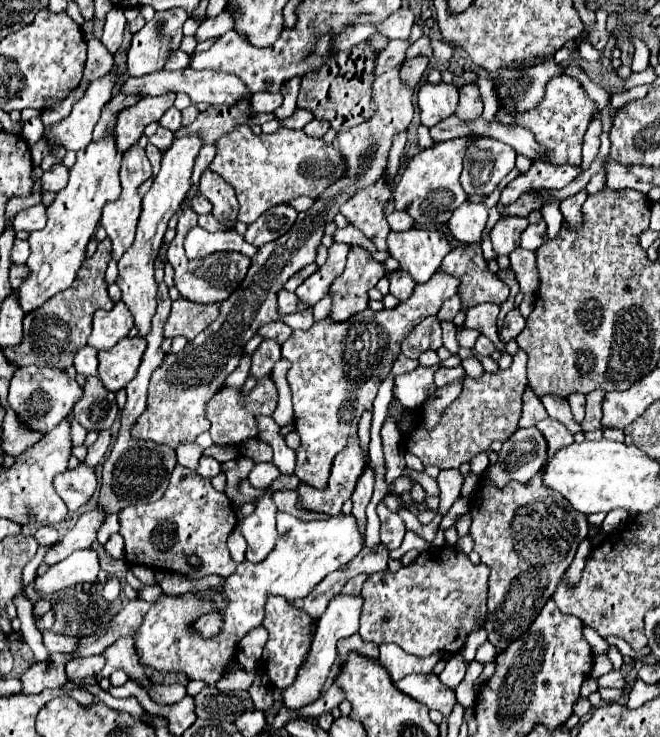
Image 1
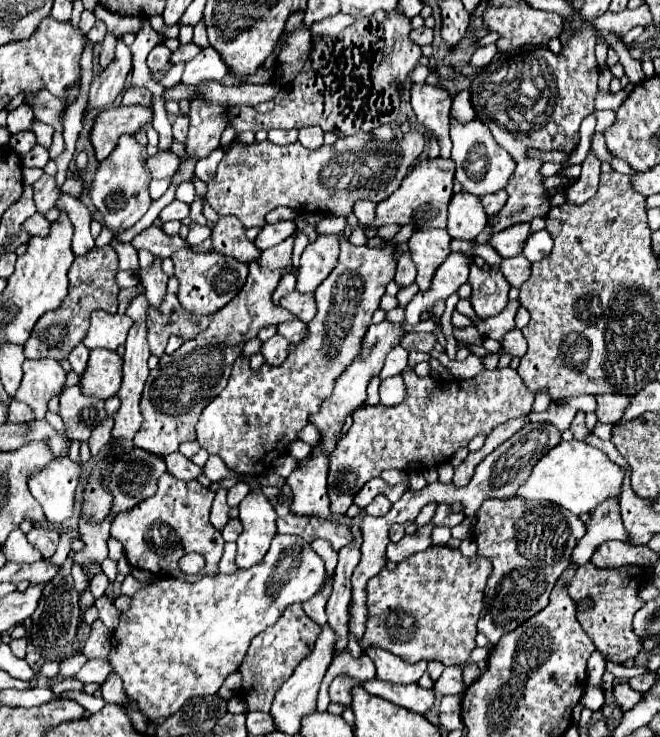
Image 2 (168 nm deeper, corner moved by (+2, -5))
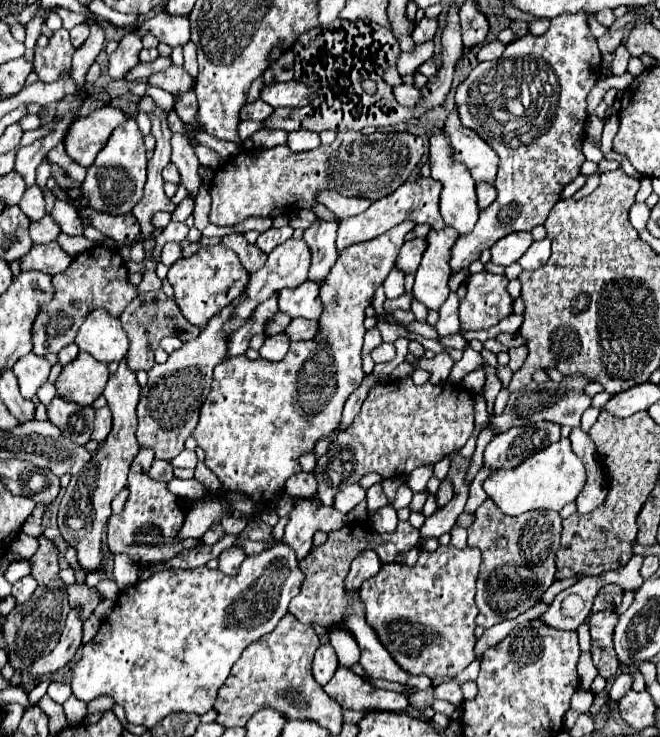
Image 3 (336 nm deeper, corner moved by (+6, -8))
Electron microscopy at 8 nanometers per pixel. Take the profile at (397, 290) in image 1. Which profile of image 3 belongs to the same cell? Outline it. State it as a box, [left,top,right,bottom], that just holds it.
[396,238,426,274]

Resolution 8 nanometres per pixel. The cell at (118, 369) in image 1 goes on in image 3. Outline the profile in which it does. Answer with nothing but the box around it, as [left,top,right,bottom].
[56,352,110,404]

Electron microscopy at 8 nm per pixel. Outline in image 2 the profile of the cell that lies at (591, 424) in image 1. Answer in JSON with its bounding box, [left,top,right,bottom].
[596,393,632,425]

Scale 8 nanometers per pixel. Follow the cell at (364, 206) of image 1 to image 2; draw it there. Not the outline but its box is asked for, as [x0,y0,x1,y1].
[208,131,426,227]

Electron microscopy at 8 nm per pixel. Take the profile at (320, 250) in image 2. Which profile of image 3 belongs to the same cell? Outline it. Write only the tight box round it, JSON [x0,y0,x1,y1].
[304,220,338,282]

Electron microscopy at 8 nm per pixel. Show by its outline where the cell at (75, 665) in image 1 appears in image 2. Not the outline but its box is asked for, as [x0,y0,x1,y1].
[76,535,324,719]

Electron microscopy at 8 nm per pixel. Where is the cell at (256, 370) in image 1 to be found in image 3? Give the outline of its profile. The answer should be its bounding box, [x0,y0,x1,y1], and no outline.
[260,334,290,360]

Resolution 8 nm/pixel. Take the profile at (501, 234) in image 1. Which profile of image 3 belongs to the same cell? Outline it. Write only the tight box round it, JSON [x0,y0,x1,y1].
[492,232,532,266]

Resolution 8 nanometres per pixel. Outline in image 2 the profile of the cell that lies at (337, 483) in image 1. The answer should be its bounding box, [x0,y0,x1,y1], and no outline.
[328,367,534,513]

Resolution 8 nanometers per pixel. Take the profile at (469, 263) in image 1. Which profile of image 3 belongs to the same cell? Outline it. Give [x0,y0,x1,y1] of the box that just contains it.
[460,272,512,330]

